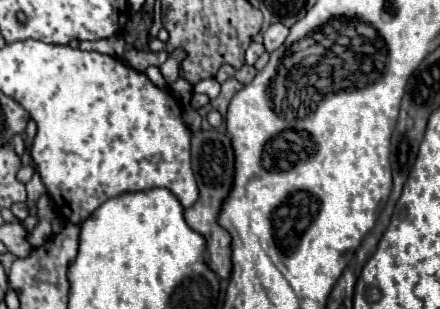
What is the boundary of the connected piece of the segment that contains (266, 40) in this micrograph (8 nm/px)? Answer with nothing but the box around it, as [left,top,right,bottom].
[263,22,289,52]

